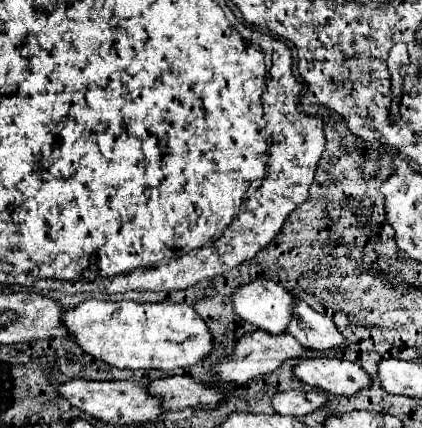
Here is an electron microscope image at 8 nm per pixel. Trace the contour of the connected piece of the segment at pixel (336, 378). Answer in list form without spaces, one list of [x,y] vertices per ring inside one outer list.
[[[305,358],[293,372],[301,382],[335,396],[353,396],[371,386],[371,376],[363,368],[339,358]]]

